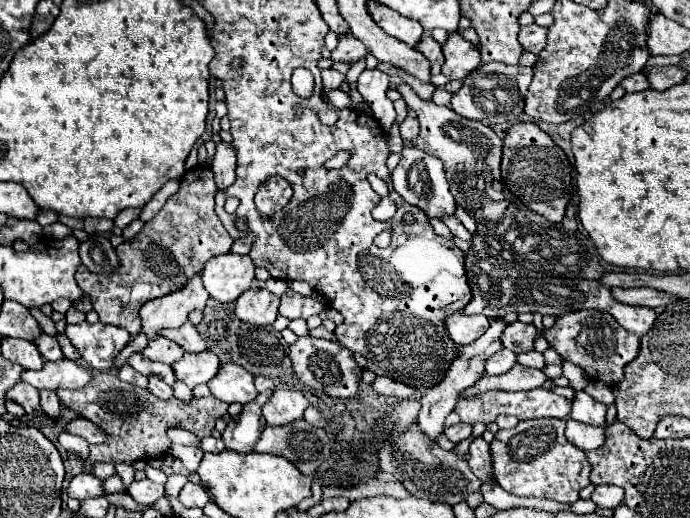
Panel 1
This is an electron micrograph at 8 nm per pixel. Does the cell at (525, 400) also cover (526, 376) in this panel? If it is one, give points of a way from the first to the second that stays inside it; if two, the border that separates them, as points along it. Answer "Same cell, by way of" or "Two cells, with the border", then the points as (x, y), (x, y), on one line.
Two cells, with the border (461, 396), (470, 398), (473, 396), (477, 396), (477, 394), (490, 392), (493, 390), (529, 391), (530, 389), (537, 389), (538, 387), (543, 386)

